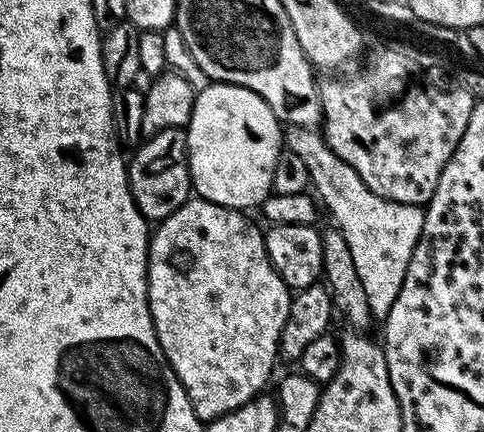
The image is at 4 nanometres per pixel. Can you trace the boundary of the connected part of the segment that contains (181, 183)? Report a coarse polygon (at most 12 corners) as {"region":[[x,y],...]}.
{"region":[[156,132],[128,159],[147,221],[191,198],[186,133]]}

